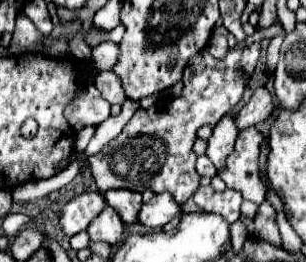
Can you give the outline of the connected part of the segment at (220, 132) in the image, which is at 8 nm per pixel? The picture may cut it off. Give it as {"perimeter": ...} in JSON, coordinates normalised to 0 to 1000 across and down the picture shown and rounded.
{"perimeter":[[[735,439],[696,492],[696,515],[683,523],[683,553],[676,553],[676,592],[696,615],[696,630],[709,637],[709,653],[735,645],[742,599],[761,584],[761,553],[768,553],[768,523],[775,523],[775,485],[761,477],[761,439]]]}

